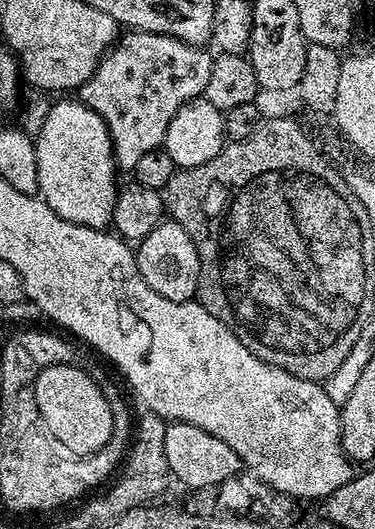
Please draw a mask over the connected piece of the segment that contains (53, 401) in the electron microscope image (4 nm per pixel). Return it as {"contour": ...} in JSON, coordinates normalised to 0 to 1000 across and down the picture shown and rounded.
{"contour":[[[131,690],[88,718],[91,758],[128,813],[216,862],[264,854],[301,820],[301,769],[256,718],[197,690]]]}

